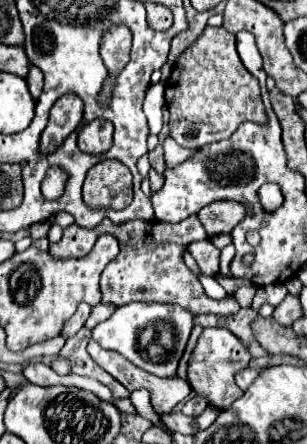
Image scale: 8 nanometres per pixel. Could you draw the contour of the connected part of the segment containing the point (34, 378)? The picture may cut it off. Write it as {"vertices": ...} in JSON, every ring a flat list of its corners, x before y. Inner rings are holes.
{"vertices":[[29,363,28,368,22,370,23,376,33,384,39,386,77,386,77,388,83,388,83,390,89,390,93,392,95,396,103,398,103,400,113,400,111,396,111,390,103,384,99,384,97,380,91,380,91,378,83,378,83,376,60,376,56,374,49,366,44,363]]}

